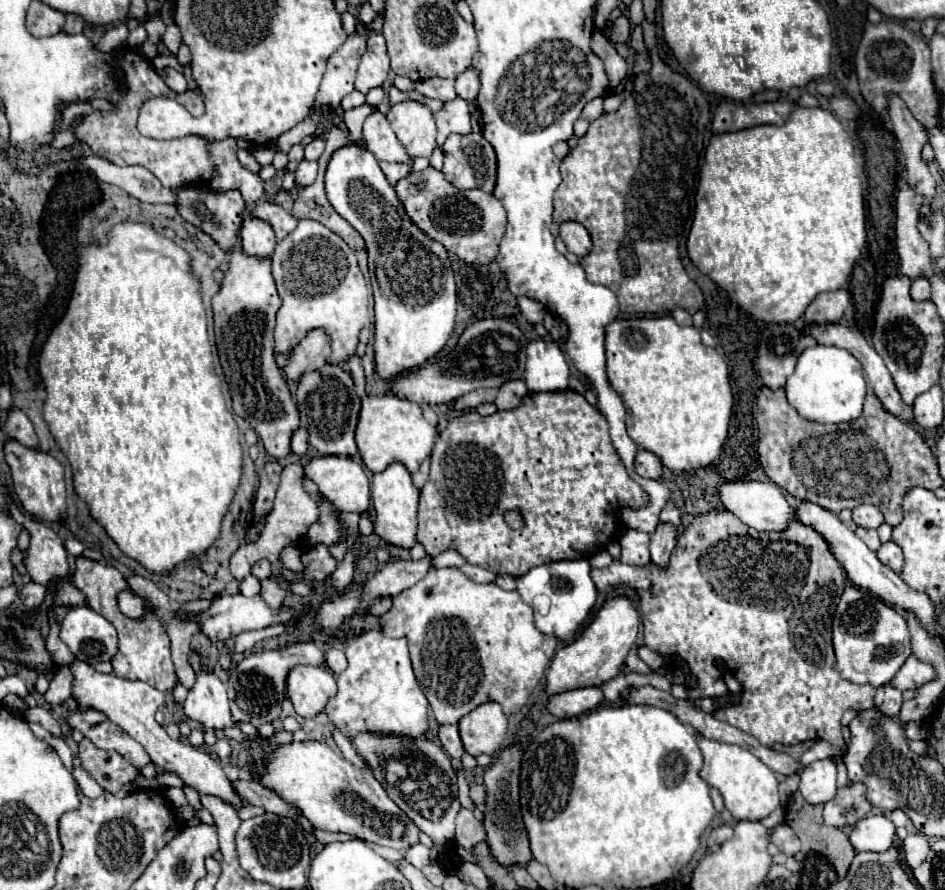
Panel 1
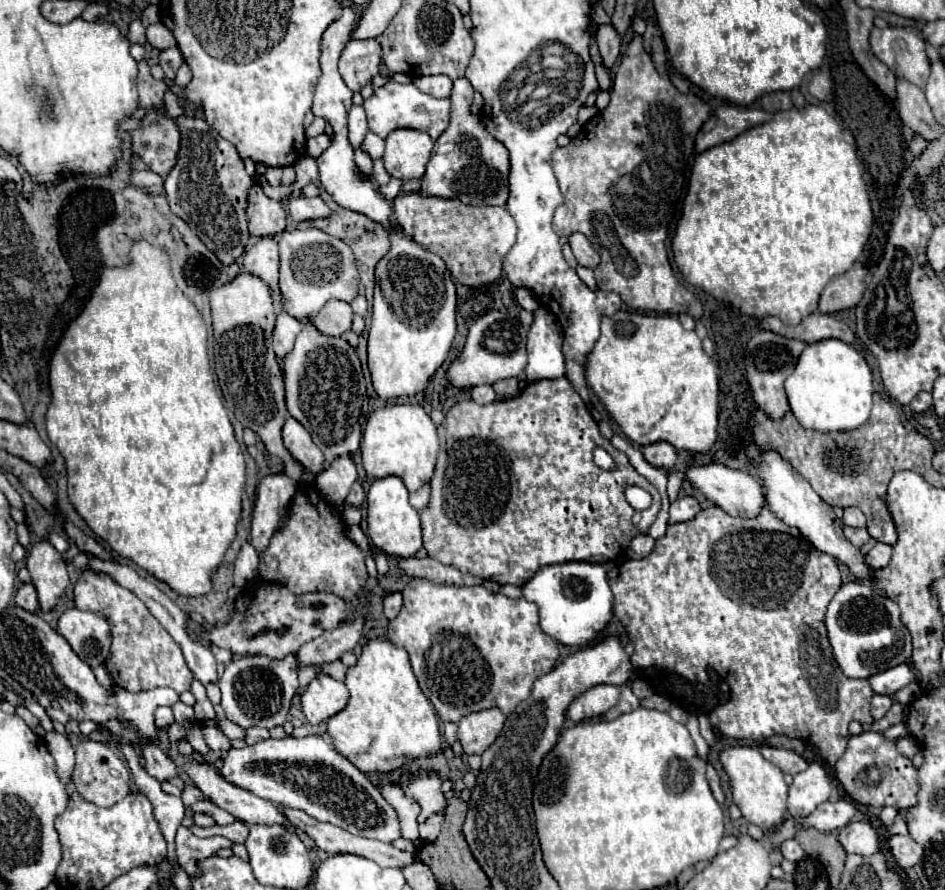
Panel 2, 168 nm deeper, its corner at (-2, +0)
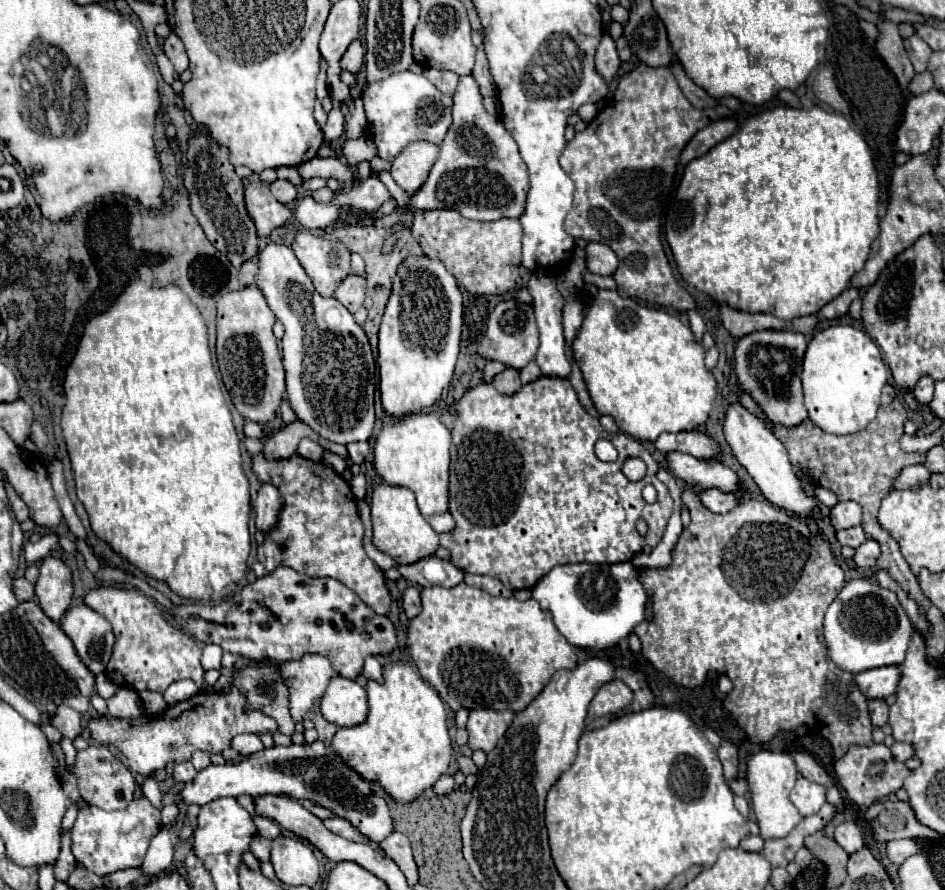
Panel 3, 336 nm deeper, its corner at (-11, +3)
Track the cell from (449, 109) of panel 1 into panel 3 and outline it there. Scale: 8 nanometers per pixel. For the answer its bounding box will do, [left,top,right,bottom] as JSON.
[363,70,451,162]

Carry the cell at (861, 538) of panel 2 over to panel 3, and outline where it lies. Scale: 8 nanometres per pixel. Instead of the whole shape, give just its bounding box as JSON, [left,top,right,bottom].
[837,526,867,548]

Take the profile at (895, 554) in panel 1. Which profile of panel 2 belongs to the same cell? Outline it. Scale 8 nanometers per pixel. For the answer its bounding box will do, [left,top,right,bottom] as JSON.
[866,543,892,569]

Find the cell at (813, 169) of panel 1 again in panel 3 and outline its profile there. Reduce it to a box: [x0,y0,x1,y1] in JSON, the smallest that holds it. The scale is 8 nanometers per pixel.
[665,106,879,320]

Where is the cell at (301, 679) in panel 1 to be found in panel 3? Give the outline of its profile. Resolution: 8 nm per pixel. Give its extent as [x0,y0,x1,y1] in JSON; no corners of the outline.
[321,676,367,726]

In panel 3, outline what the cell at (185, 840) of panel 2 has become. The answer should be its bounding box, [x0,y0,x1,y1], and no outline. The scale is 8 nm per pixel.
[251,836,271,862]

